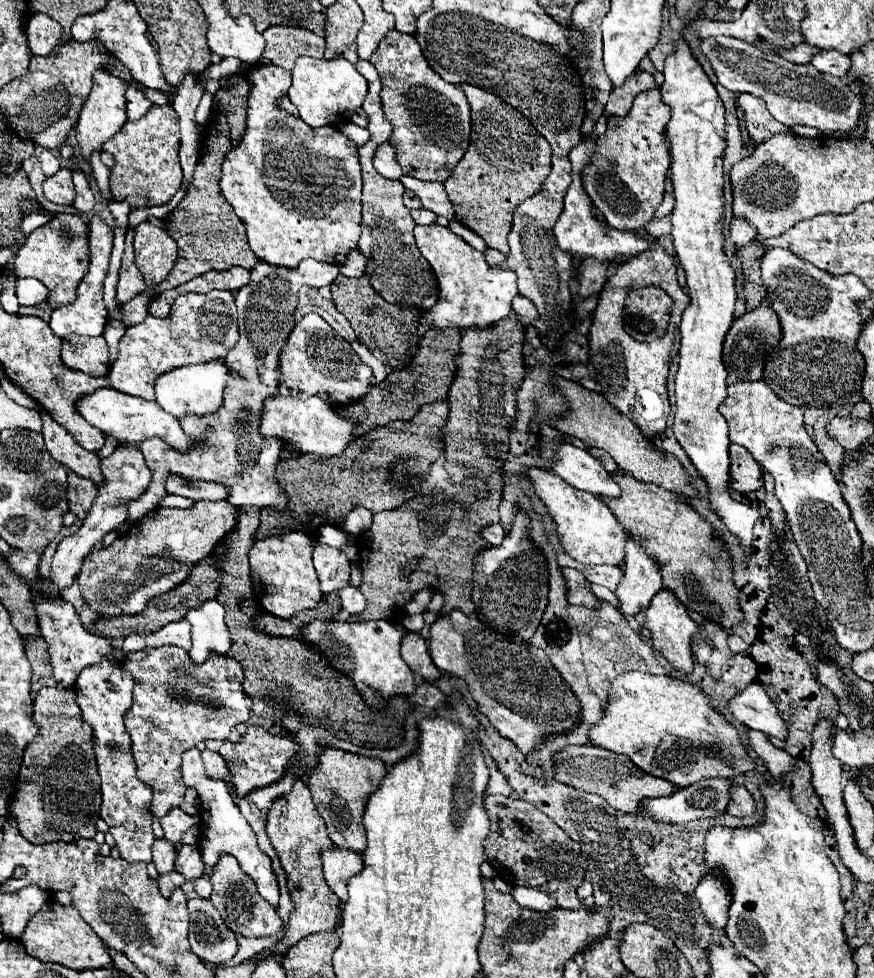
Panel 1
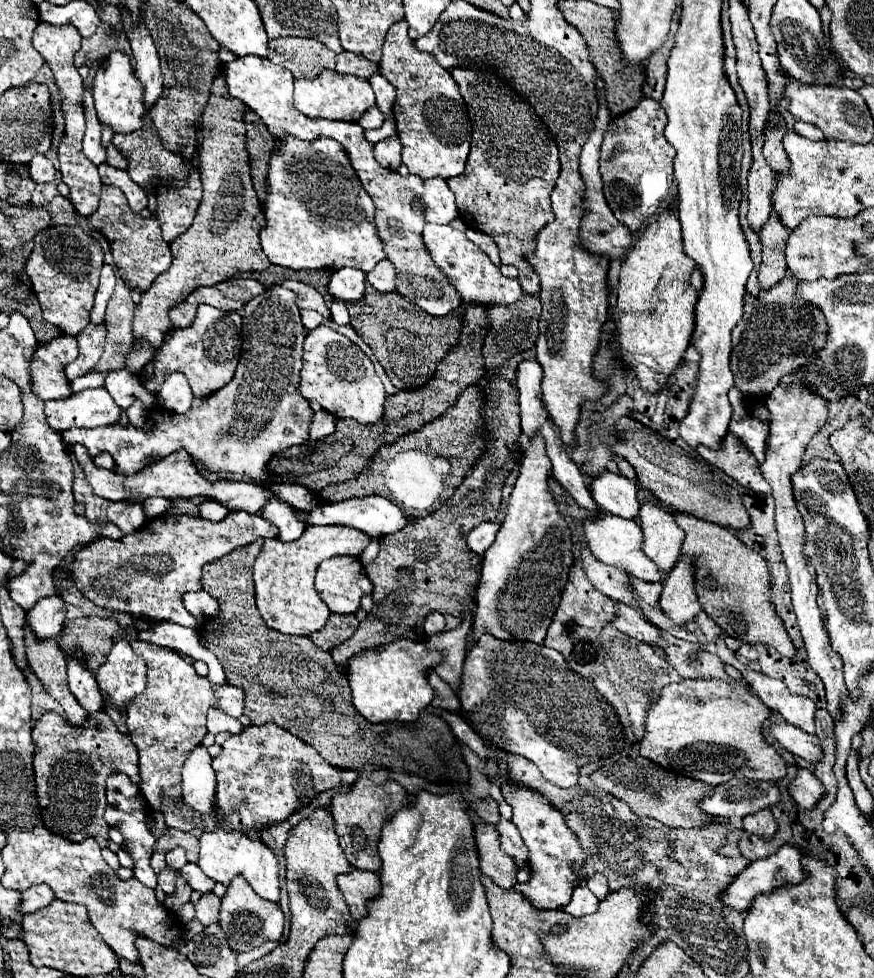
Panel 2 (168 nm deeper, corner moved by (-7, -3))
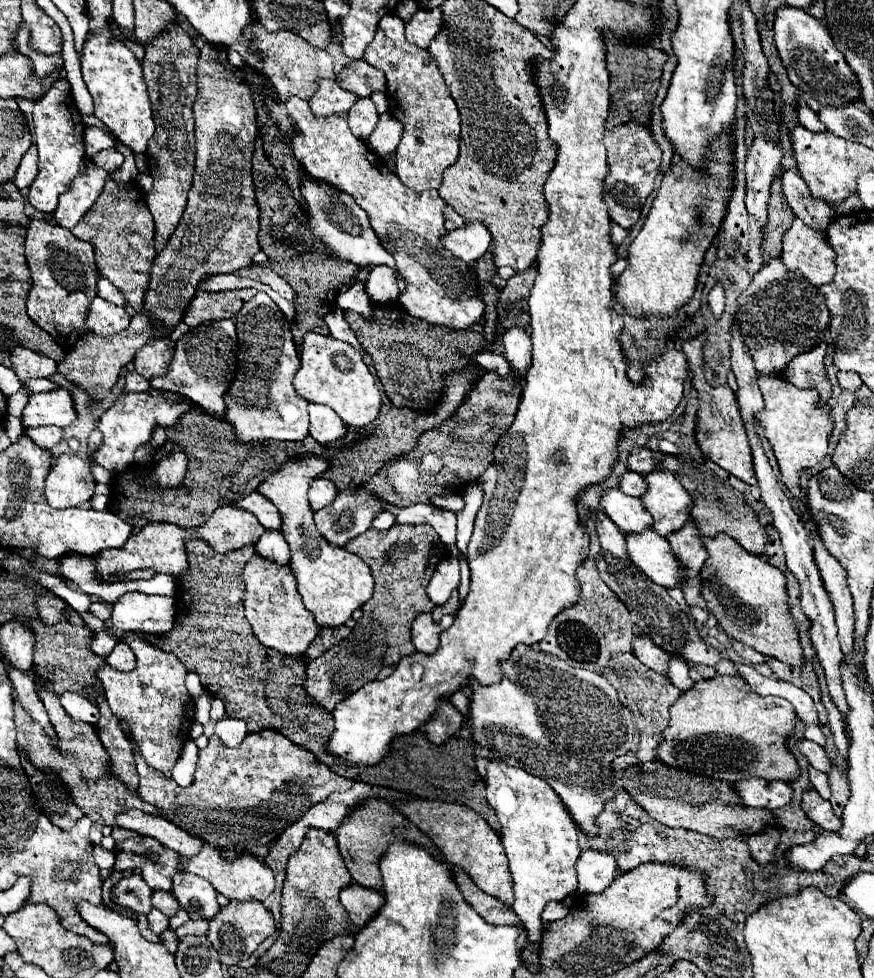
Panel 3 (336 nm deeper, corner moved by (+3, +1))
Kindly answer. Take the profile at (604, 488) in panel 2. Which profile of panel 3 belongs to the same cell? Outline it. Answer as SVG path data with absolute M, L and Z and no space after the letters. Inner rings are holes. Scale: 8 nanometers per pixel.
M608 490L602 496L602 506L624 534L640 534L652 530L652 514L642 506L640 498L632 498L620 490Z

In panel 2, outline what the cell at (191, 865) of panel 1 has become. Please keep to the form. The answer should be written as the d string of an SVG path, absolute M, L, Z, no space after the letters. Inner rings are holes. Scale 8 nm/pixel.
M188 862L188 864L180 870L180 876L192 886L192 890L196 890L196 892L200 892L200 894L206 894L206 892L210 892L210 890L214 888L214 882L198 868L198 864Z

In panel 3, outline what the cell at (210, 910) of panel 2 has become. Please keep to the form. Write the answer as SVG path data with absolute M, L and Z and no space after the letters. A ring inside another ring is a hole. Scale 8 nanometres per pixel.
M190 920L186 924L182 924L180 928L176 928L176 936L178 936L178 942L184 940L186 936L194 934L194 936L204 936L208 932L208 922L206 920Z

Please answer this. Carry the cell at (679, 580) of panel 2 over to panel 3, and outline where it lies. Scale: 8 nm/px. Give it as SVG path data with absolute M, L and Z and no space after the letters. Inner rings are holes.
M690 520L684 528L672 532L672 536L668 536L668 542L672 550L676 552L678 560L684 564L686 576L694 578L708 558L708 552L702 542L702 534L696 528L694 520Z

